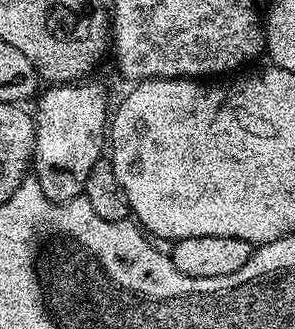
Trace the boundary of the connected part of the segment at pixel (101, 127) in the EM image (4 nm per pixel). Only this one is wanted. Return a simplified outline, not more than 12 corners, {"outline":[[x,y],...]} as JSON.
{"outline":[[106,90],[41,91],[33,177],[53,202],[81,199],[108,138]]}

